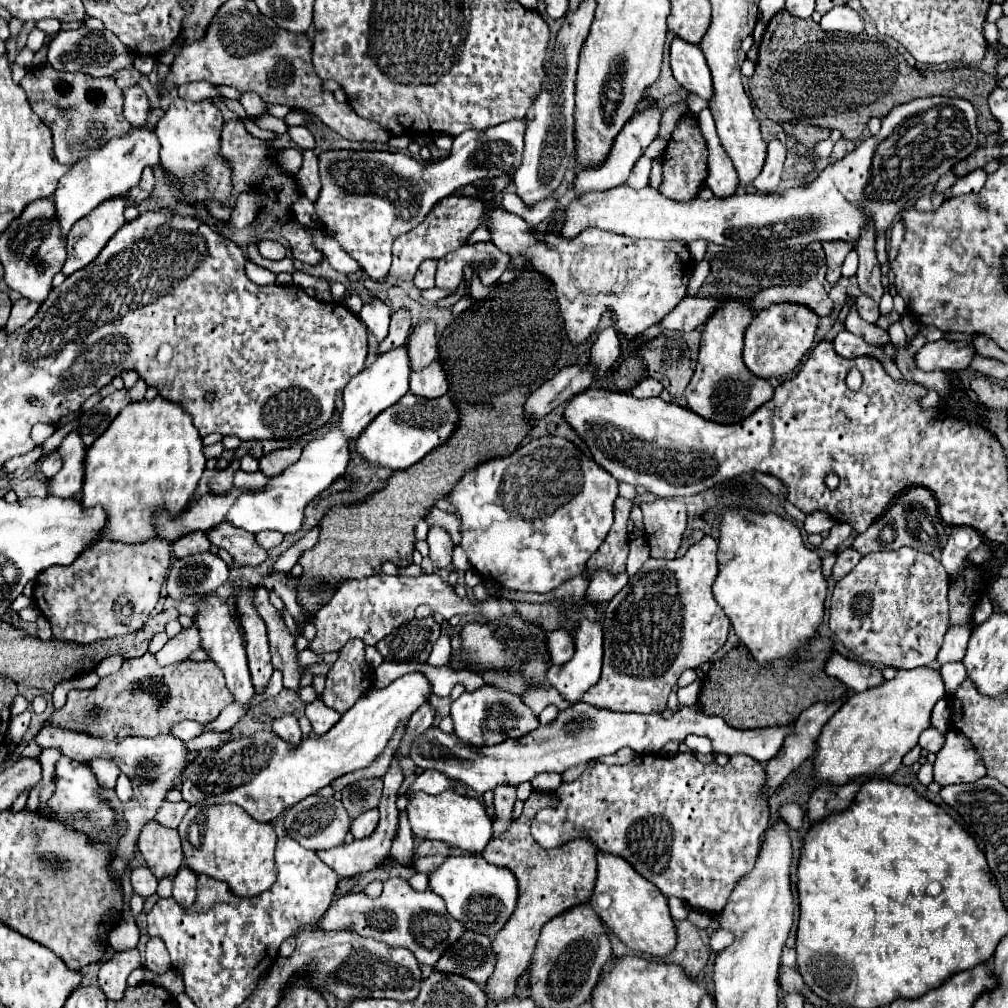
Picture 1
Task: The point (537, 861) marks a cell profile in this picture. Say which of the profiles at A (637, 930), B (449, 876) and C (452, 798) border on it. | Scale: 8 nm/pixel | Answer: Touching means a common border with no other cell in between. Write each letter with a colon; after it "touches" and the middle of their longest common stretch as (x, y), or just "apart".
A: touches (596, 875)
B: touches (517, 889)
C: touches (485, 847)

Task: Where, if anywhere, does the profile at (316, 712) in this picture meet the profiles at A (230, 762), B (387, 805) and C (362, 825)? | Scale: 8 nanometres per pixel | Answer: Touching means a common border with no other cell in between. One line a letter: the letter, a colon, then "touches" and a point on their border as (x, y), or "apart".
A: touches (329, 729)
B: apart
C: apart

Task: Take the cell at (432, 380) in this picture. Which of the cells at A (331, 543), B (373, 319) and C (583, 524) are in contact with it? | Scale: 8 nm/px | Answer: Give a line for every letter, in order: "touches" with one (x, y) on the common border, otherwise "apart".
A: touches (446, 374)
B: apart
C: apart

